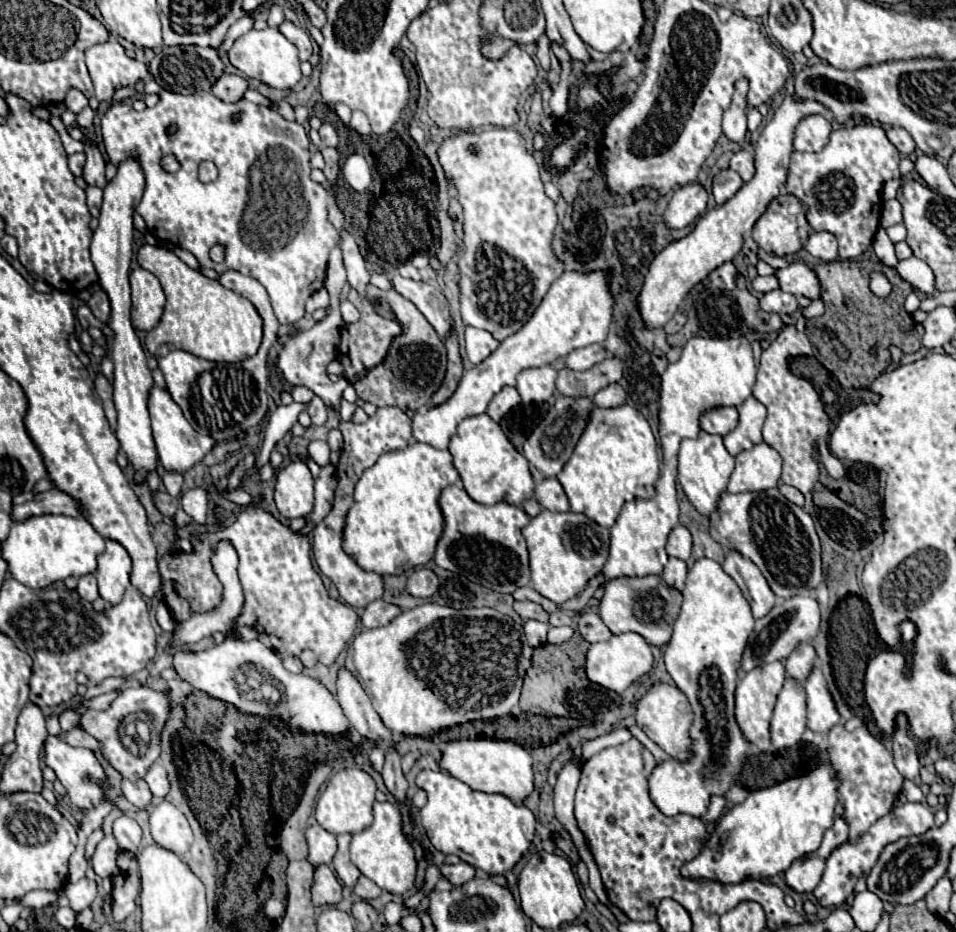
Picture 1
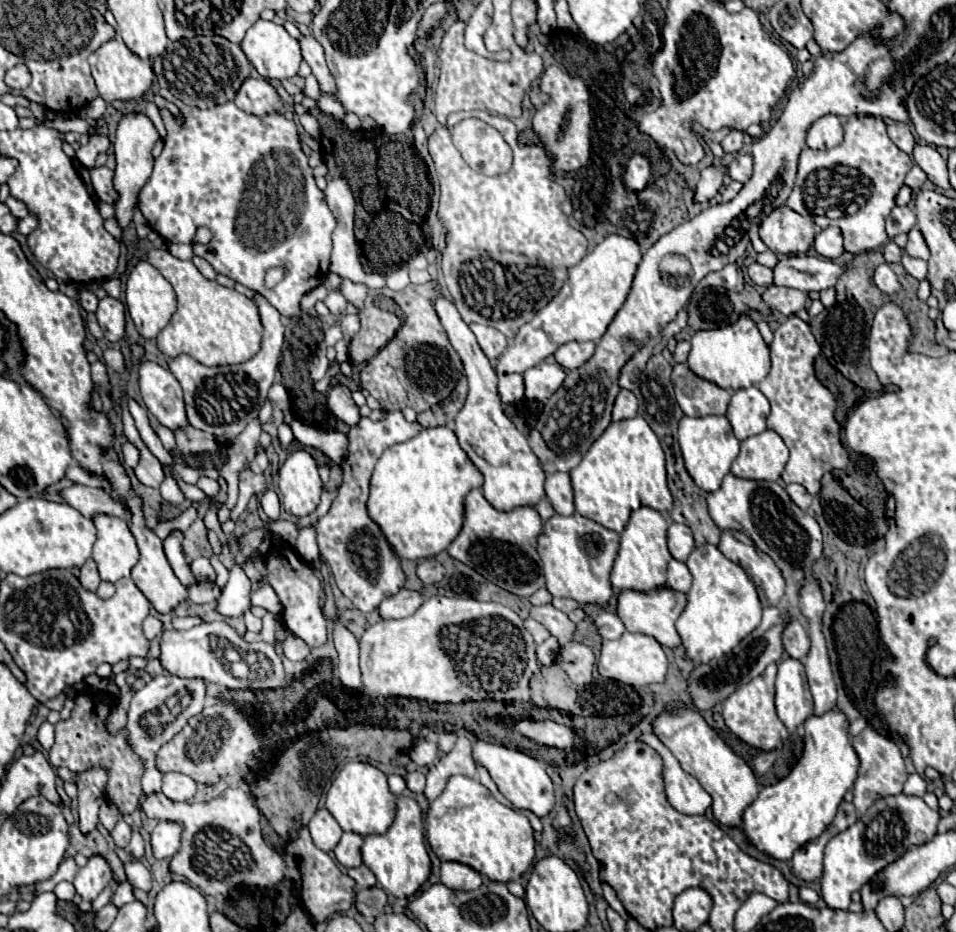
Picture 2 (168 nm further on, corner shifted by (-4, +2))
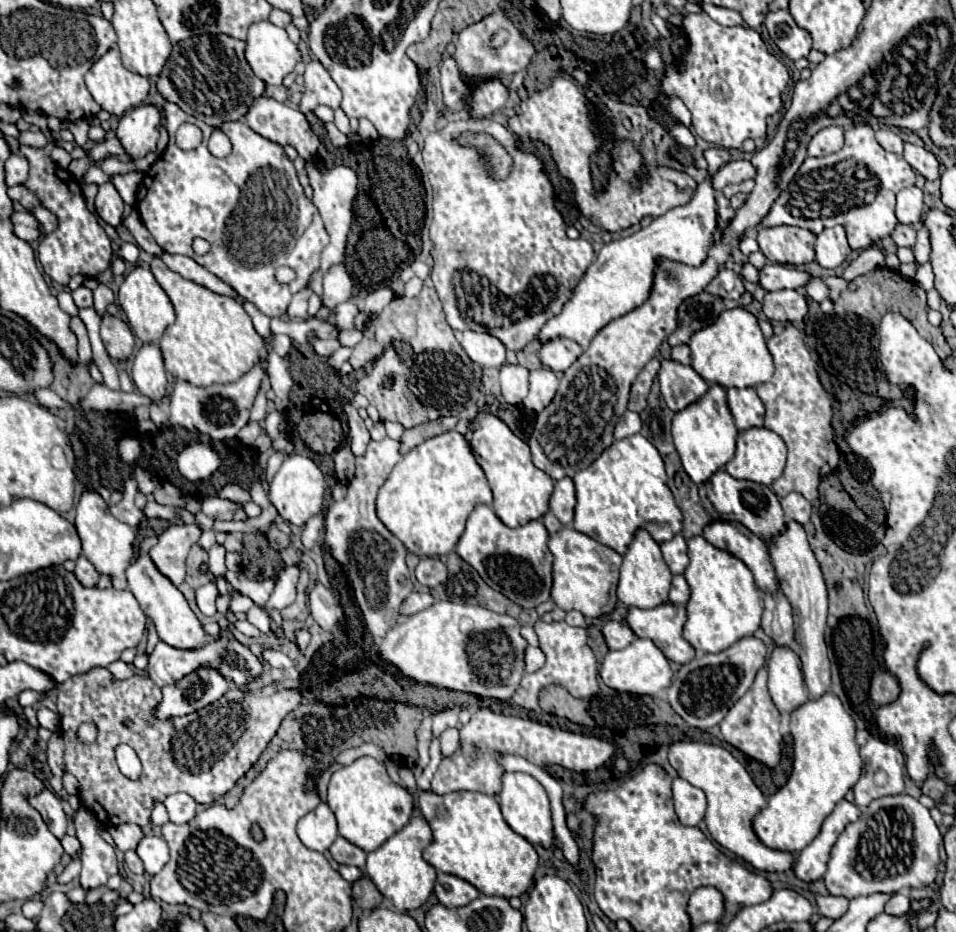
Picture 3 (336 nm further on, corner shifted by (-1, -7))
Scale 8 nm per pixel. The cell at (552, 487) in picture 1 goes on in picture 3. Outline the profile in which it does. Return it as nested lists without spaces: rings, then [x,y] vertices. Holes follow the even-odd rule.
[[[572,478],[558,480],[554,484],[554,494],[550,498],[550,510],[564,526],[570,526],[574,520],[574,506],[576,506],[576,490]]]

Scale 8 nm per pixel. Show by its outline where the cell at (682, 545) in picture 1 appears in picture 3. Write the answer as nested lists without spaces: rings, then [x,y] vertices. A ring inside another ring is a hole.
[[[678,534],[672,540],[664,542],[662,546],[662,556],[664,562],[668,564],[668,568],[672,570],[672,574],[684,574],[686,566],[688,566],[688,554],[686,554],[686,540]]]

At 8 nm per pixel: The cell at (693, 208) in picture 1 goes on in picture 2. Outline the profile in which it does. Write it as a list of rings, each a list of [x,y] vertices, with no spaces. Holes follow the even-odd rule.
[[[711,165],[701,171],[701,177],[695,185],[695,195],[693,195],[695,203],[707,203],[711,197],[717,195],[719,187],[723,185],[723,171],[727,171],[727,167],[723,165]]]

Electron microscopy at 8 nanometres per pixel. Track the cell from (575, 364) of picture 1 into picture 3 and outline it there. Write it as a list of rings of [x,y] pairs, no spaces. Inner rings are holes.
[[[552,338],[544,342],[538,350],[540,362],[554,372],[564,372],[580,354],[582,348],[570,338]]]

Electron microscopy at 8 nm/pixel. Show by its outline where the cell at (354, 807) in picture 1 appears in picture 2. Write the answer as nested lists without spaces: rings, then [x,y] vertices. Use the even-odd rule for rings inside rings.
[[[349,761],[337,773],[325,799],[325,807],[335,817],[339,827],[343,831],[355,831],[363,837],[387,831],[387,827],[393,821],[393,805],[395,805],[395,795],[391,795],[387,787],[387,777],[371,763],[361,763],[361,761]]]

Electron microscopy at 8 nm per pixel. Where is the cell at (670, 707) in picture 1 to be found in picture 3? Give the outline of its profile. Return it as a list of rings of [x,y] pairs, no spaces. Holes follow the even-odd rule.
[[[676,742],[670,746],[668,758],[680,778],[688,780],[692,786],[700,788],[706,794],[708,810],[704,820],[710,836],[722,848],[730,850],[760,872],[786,872],[794,866],[794,854],[788,854],[784,850],[768,850],[768,846],[756,838],[752,830],[752,818],[766,806],[766,798],[746,768],[726,748],[706,746],[702,742]]]

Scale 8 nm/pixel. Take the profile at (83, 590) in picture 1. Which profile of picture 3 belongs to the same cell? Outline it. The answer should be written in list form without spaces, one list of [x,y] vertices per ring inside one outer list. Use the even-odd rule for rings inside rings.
[[[84,554],[78,556],[74,574],[76,574],[76,578],[80,580],[80,584],[82,584],[82,586],[88,586],[88,588],[96,586],[96,584],[98,584],[98,578],[100,578],[98,570],[92,566],[92,562],[88,562],[88,558],[84,558]]]

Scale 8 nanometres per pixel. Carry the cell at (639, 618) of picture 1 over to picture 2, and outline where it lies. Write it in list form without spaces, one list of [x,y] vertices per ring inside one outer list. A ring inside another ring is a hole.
[[[655,587],[655,589],[647,591],[647,593],[625,589],[617,597],[617,615],[623,621],[623,625],[627,627],[627,631],[651,635],[661,645],[671,647],[671,649],[681,645],[681,639],[679,639],[677,631],[675,631],[675,621],[681,615],[683,609],[685,609],[685,597],[681,593],[677,593],[677,591],[673,591],[671,587]]]

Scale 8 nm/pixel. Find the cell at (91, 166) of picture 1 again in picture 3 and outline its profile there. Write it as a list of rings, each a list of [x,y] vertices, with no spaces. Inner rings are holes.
[[[106,182],[98,188],[98,196],[96,196],[96,214],[112,228],[120,226],[122,222],[122,212],[124,212],[124,202],[118,194],[118,190],[114,188],[114,184]]]

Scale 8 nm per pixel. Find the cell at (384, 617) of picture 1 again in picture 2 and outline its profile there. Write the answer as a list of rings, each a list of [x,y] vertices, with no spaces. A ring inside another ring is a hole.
[[[401,589],[397,595],[391,595],[391,597],[381,601],[379,615],[383,619],[403,619],[403,617],[415,613],[421,603],[423,603],[421,593],[409,591],[409,589]]]

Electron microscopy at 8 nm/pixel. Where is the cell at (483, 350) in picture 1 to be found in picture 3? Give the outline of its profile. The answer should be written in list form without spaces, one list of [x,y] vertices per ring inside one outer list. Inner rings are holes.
[[[464,330],[460,336],[460,344],[466,354],[484,368],[500,368],[506,364],[506,348],[492,334]]]

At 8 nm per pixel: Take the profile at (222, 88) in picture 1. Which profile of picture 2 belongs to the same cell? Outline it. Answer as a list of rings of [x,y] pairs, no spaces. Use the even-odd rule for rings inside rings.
[[[247,79],[239,87],[239,93],[235,95],[233,103],[253,115],[265,115],[265,113],[277,113],[281,111],[283,103],[277,95],[277,91],[269,85],[265,79]]]

